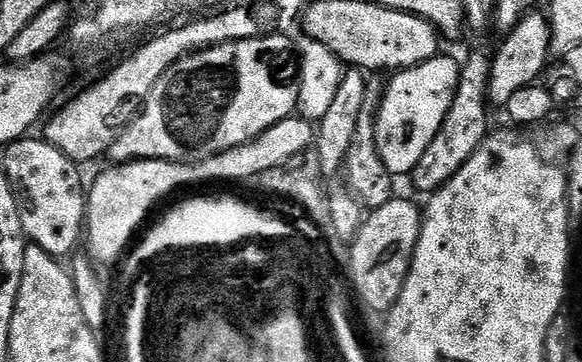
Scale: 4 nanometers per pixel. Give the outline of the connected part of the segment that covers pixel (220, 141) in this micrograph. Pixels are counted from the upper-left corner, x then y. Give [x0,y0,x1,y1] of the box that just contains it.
[108,33,299,162]

